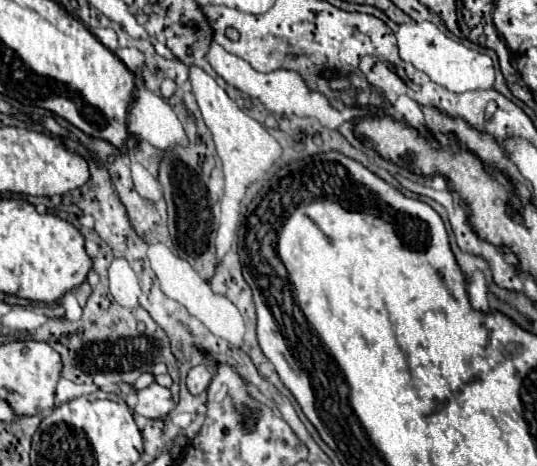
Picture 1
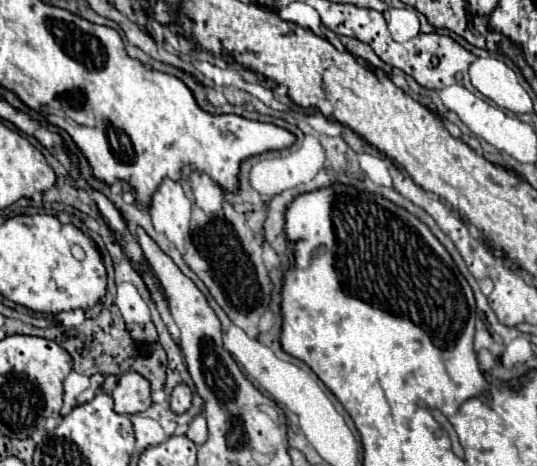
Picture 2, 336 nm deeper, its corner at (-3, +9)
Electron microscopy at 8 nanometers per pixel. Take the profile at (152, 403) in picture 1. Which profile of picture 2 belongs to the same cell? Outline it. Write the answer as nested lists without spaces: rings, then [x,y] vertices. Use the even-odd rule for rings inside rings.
[[[136,372],[120,374],[112,390],[112,400],[114,400],[114,410],[118,414],[144,412],[152,404],[150,382]]]

